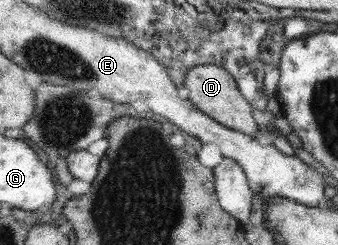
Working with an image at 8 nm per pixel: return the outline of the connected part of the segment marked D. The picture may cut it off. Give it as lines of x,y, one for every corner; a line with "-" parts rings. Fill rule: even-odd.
212,64
191,67
184,78
184,86
190,90
190,101
195,103
201,111
211,115
224,126
231,127
232,130
257,138
258,124
252,116
252,104
244,98
244,94
240,93
238,82
223,67

